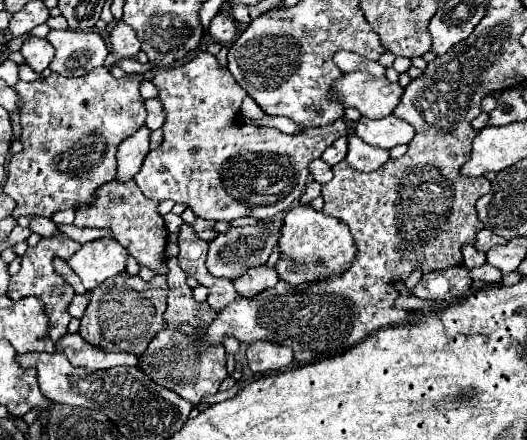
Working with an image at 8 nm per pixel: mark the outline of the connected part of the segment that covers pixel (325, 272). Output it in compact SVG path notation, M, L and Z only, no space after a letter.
M295 206L285 214L285 224L279 240L279 260L275 270L279 280L289 284L323 282L333 276L345 274L345 268L353 264L357 248L348 226L340 220L316 211L311 206Z

